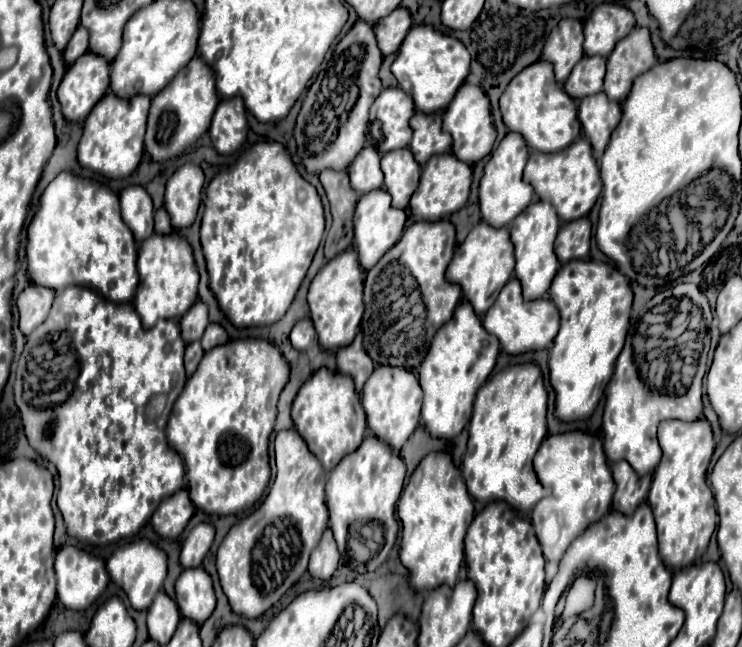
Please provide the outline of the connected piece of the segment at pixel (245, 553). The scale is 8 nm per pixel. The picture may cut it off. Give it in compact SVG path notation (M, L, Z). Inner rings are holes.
M296 430L276 434L276 480L260 508L230 528L216 552L222 590L234 614L258 618L270 610L308 570L312 550L328 528L324 484L328 474L320 460L308 452Z

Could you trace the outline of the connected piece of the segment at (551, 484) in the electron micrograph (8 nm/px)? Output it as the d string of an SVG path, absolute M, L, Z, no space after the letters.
M584 432L548 436L536 454L534 472L546 494L532 510L532 526L546 560L558 566L568 546L610 512L616 484L602 448L602 440Z

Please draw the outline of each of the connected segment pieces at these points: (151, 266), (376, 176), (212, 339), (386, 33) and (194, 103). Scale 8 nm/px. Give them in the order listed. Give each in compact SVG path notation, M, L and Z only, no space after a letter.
M176 232L170 236L154 234L140 246L138 252L140 286L134 296L134 308L142 318L144 328L152 328L158 320L180 320L198 300L198 270L192 248Z
M364 146L360 156L348 168L352 188L358 194L368 194L384 186L384 174L380 170L380 154L372 146Z
M210 324L202 336L202 348L206 352L220 346L220 344L226 344L226 342L228 342L228 334L220 324Z
M402 6L396 8L396 12L392 12L392 16L386 16L384 20L380 20L380 24L376 24L374 30L376 30L376 38L378 38L378 46L380 46L382 54L384 56L396 54L410 28L412 28L410 12Z
M194 56L186 68L182 68L174 80L152 98L146 130L146 152L154 162L166 162L178 158L192 148L210 128L220 94L216 90L216 74L200 56Z

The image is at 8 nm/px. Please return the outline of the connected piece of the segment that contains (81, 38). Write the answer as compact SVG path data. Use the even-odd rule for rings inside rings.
M80 26L74 32L72 40L68 42L68 48L64 50L64 60L66 60L66 64L74 64L86 52L88 52L88 30Z

